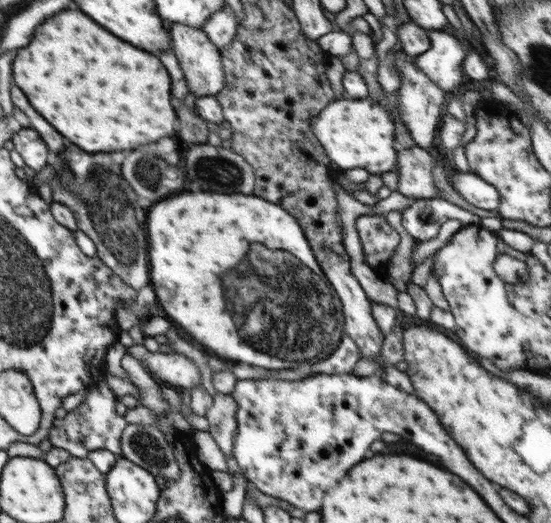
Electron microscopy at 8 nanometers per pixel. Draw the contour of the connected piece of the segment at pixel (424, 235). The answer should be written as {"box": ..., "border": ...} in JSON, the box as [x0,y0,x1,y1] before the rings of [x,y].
{"box":[402,198,481,242],"border":[[[442,198],[415,200],[410,207],[402,211],[402,226],[412,236],[412,238],[424,242],[434,239],[440,232],[440,227],[449,219],[459,219],[463,226],[470,224],[480,224],[481,218],[474,213],[470,213],[449,201]]]}

